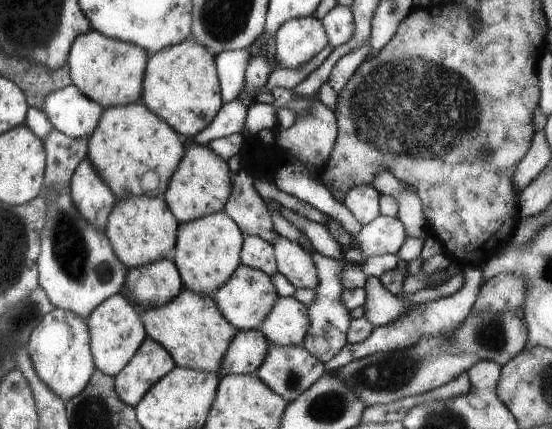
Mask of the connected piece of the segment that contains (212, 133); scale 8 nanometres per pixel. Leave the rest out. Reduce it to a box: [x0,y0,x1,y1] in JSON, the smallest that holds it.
[194,97,249,145]

